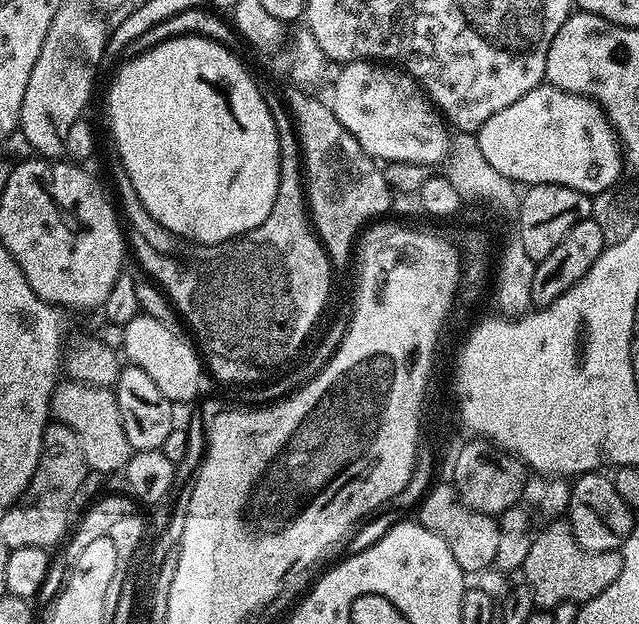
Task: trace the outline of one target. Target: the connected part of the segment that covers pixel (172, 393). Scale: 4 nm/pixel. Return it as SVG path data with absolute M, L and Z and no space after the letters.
M144 314L137 315L129 323L122 325L121 332L123 332L122 355L130 363L145 370L145 374L149 374L153 382L157 382L161 394L165 394L165 398L169 398L172 405L187 404L194 396L200 395L199 383L205 377L205 370L199 365L198 354L191 349L190 339L182 340L179 332L174 332L155 318Z

